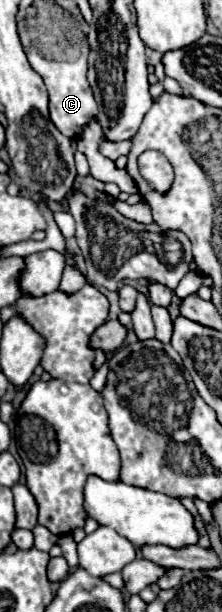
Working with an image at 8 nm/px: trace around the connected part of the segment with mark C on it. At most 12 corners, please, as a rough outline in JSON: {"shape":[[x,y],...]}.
{"shape":[[87,46],[73,62],[25,48],[49,90],[49,114],[77,138],[97,114]]}

